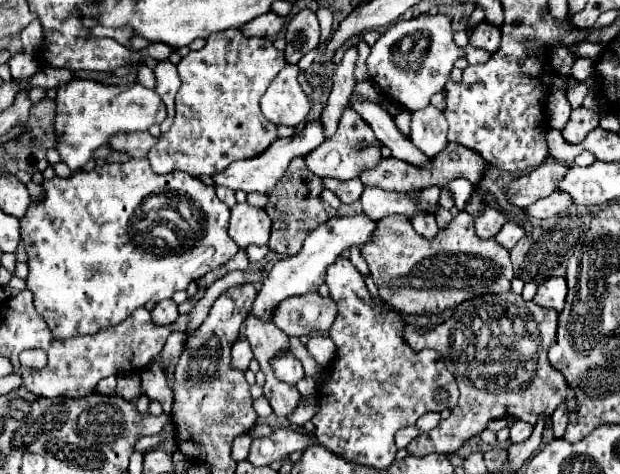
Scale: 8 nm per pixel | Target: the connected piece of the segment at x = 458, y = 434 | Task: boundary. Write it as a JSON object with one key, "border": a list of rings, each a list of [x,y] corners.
{"border":[[[522,301],[522,307],[526,307],[534,321],[538,323],[538,331],[540,331],[540,357],[538,357],[538,365],[536,365],[536,373],[532,377],[532,381],[528,383],[528,387],[524,389],[512,389],[512,387],[502,387],[500,393],[492,393],[492,383],[488,385],[488,381],[476,381],[472,385],[472,379],[468,377],[460,377],[460,373],[452,373],[458,381],[458,389],[460,389],[460,399],[458,405],[452,409],[450,417],[440,421],[440,425],[432,431],[420,433],[408,447],[406,451],[410,455],[416,457],[424,457],[430,453],[456,453],[472,435],[480,433],[486,429],[486,423],[492,419],[502,419],[502,417],[514,417],[520,421],[528,421],[528,423],[536,423],[536,419],[546,413],[550,415],[558,403],[562,399],[566,399],[568,395],[572,395],[572,391],[568,389],[568,383],[564,381],[564,375],[560,373],[560,369],[552,369],[552,365],[548,365],[548,349],[556,337],[556,325],[558,325],[558,313],[554,309],[540,309],[540,305],[536,305],[534,301]]]}

